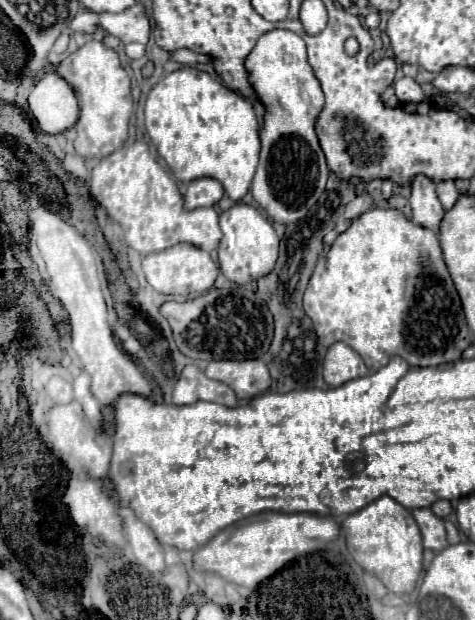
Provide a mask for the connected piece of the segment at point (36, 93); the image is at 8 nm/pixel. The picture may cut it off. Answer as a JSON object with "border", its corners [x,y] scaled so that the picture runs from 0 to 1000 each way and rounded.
{"border":[[[95,118],[86,127],[78,127],[74,144],[65,147],[57,163],[61,163],[61,182],[78,195],[78,205],[99,218],[133,215],[133,211],[149,208],[166,192],[162,153],[158,153],[154,140],[133,124],[124,124],[120,118]]]}

